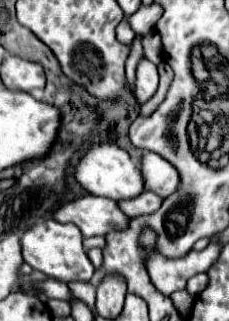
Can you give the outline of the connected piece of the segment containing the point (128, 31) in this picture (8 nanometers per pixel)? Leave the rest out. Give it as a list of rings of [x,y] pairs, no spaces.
[[[124,19],[120,25],[118,25],[118,29],[116,29],[116,33],[118,33],[118,39],[120,41],[124,41],[126,45],[128,43],[132,43],[132,39],[136,37],[136,33],[132,31],[132,27],[130,27],[130,23],[128,23],[128,19]]]

